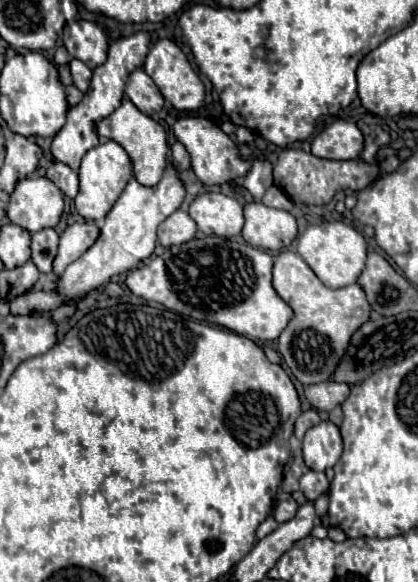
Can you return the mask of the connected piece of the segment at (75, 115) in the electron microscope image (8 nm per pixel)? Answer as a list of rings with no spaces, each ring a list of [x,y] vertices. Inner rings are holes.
[[[143,31],[135,33],[131,37],[125,37],[125,39],[117,39],[115,43],[111,43],[107,61],[93,69],[93,79],[91,79],[91,85],[89,85],[85,97],[81,99],[81,103],[77,103],[73,109],[69,109],[65,127],[53,139],[51,153],[53,153],[53,157],[57,161],[67,163],[73,171],[79,171],[83,155],[91,147],[95,147],[99,143],[97,123],[101,119],[109,117],[121,105],[123,93],[125,93],[125,85],[127,85],[127,77],[129,77],[131,71],[135,71],[135,69],[139,69],[143,65],[147,51],[149,51],[149,35],[143,33]]]

